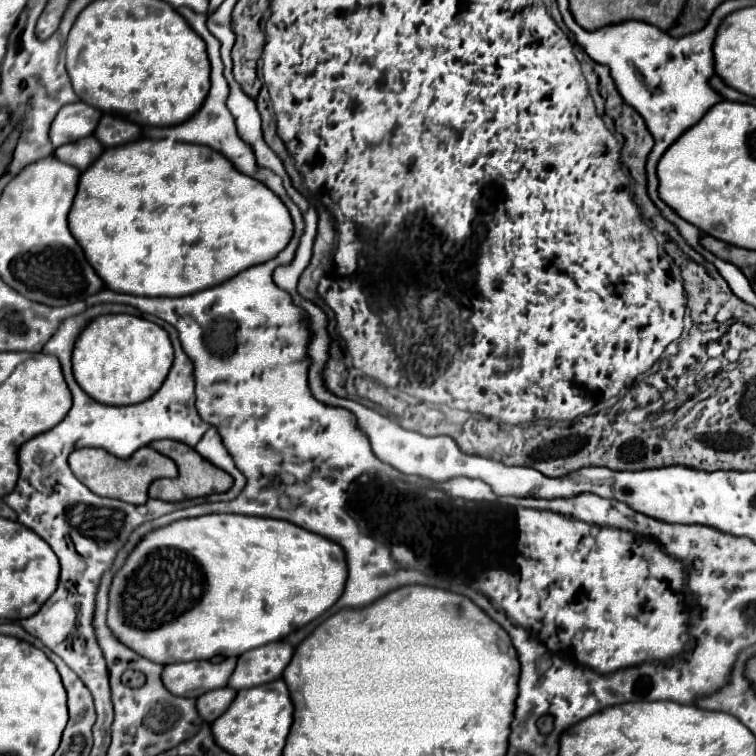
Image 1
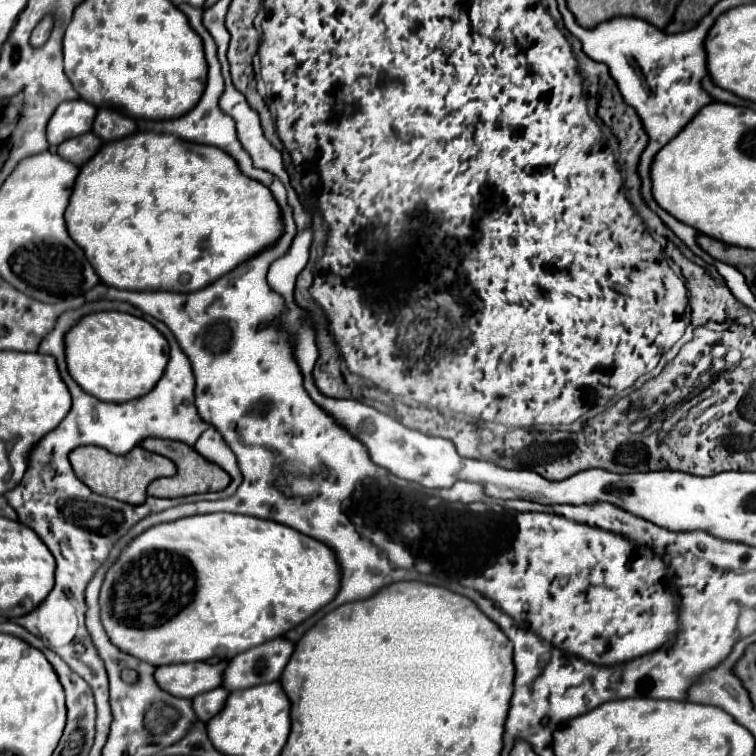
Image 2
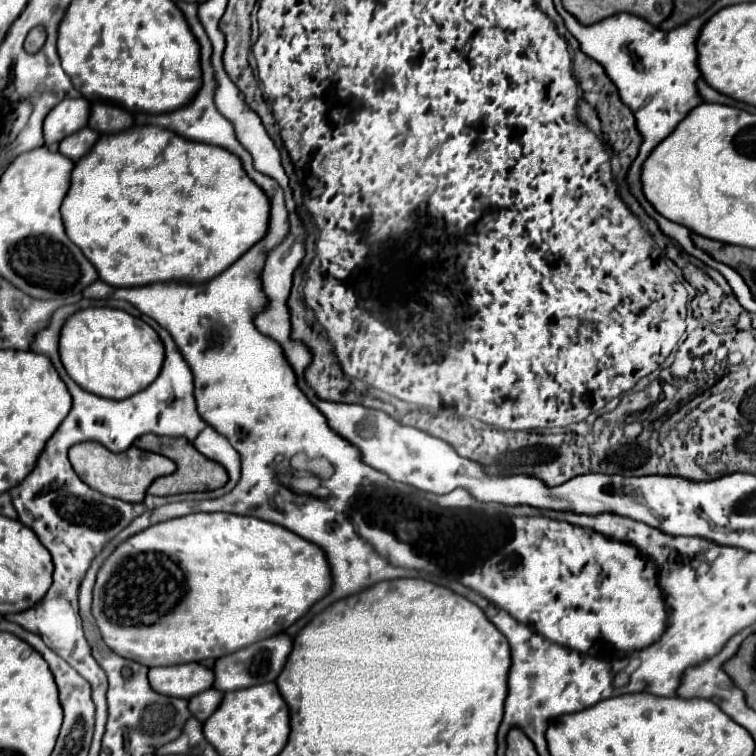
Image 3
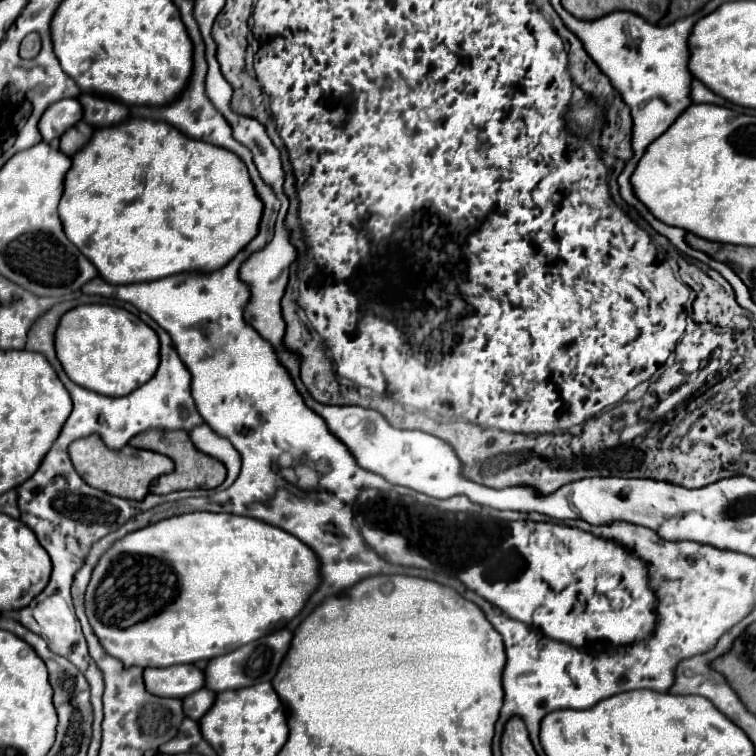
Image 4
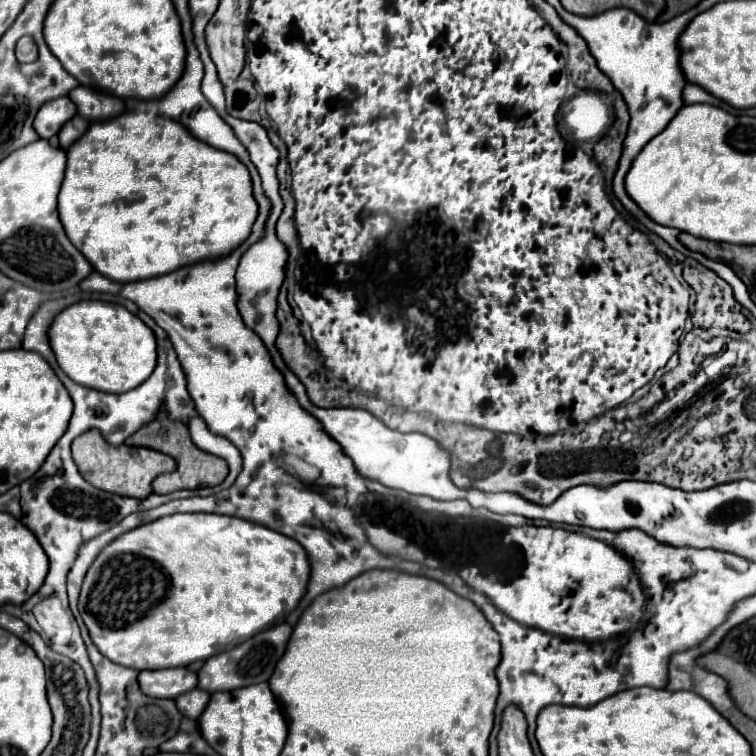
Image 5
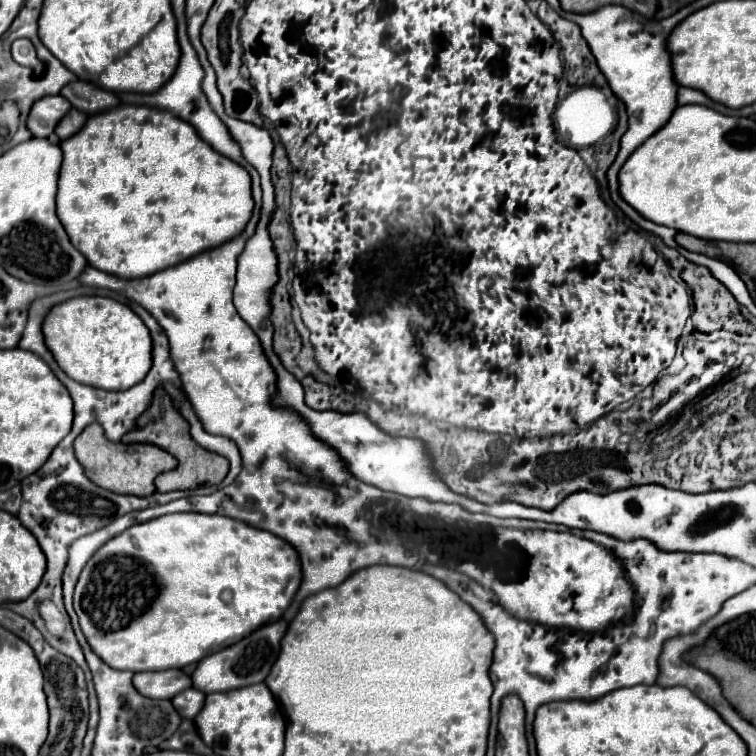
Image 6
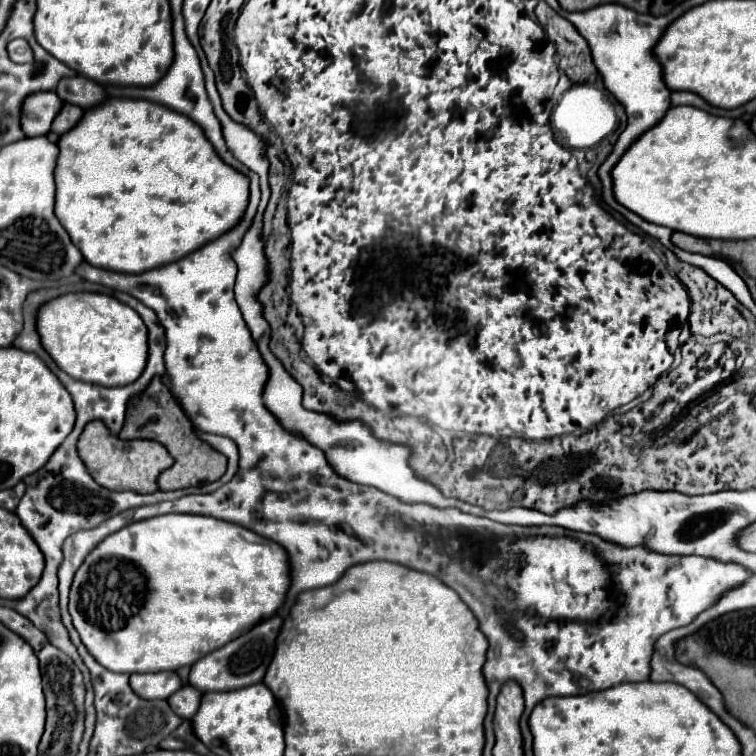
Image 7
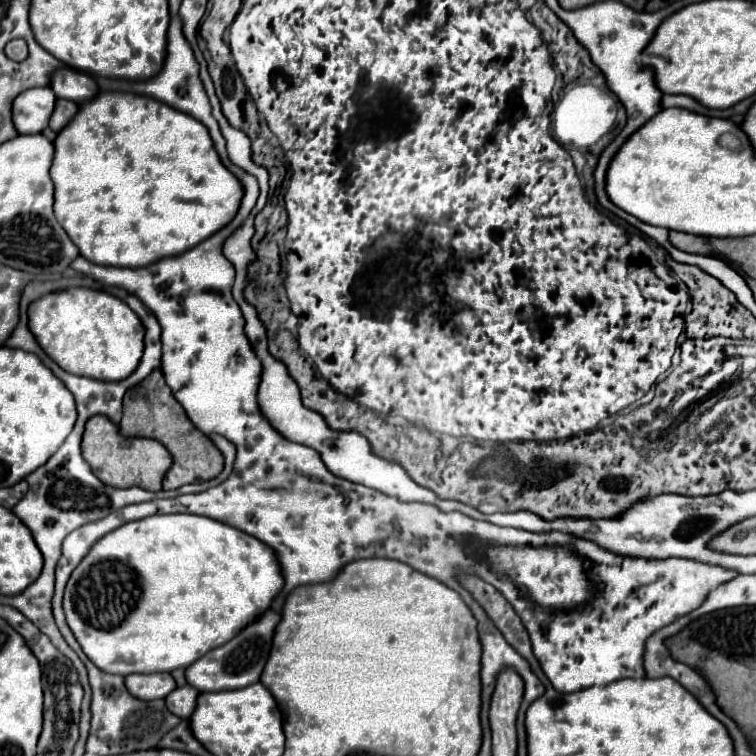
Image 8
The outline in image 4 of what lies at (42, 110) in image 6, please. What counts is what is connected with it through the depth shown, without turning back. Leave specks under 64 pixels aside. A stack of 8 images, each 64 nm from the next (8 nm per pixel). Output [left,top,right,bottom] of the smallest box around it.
[40,98,84,142]

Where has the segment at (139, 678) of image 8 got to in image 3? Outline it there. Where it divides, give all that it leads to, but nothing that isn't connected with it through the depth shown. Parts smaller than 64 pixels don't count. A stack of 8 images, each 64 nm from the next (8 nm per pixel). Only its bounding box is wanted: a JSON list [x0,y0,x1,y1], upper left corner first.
[148,664,214,700]

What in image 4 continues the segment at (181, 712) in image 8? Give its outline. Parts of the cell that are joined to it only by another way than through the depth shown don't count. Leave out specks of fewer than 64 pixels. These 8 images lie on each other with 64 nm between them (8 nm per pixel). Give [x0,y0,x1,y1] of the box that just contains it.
[184,688,216,720]

